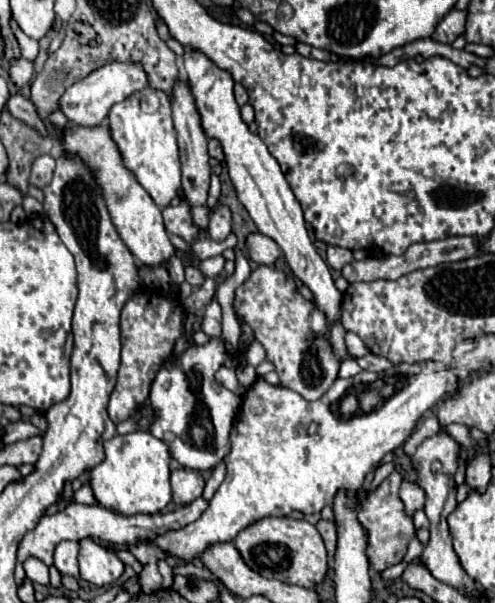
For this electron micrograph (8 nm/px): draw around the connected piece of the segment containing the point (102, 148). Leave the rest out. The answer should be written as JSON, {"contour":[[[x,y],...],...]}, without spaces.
{"contour":[[[80,127],[76,133],[64,133],[62,147],[68,153],[78,153],[84,163],[94,171],[98,185],[102,187],[112,223],[116,225],[122,241],[128,245],[132,255],[138,259],[140,265],[146,267],[168,267],[168,261],[176,255],[174,245],[170,243],[170,237],[164,229],[162,211],[152,203],[152,197],[146,193],[146,189],[134,179],[134,175],[124,167],[120,151],[116,143],[110,137],[108,127]]]}

